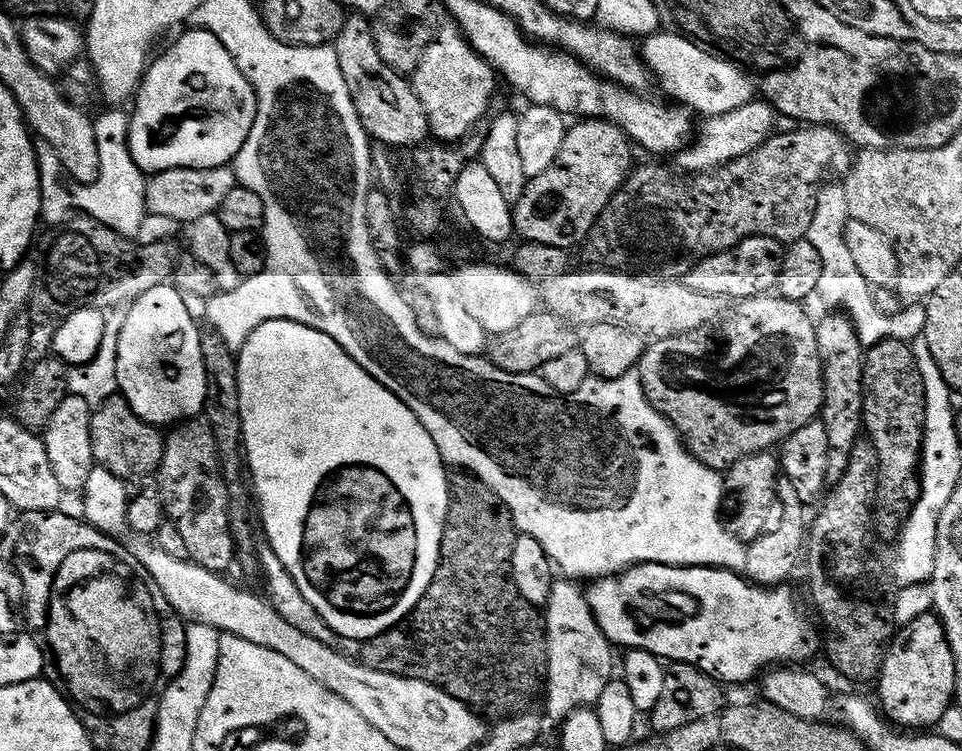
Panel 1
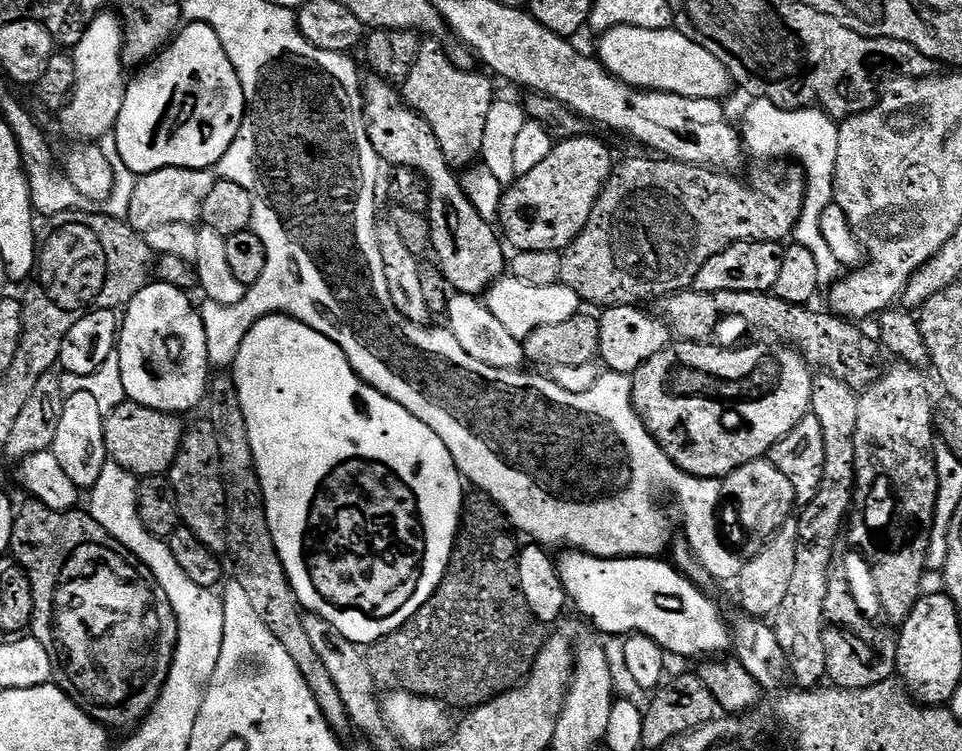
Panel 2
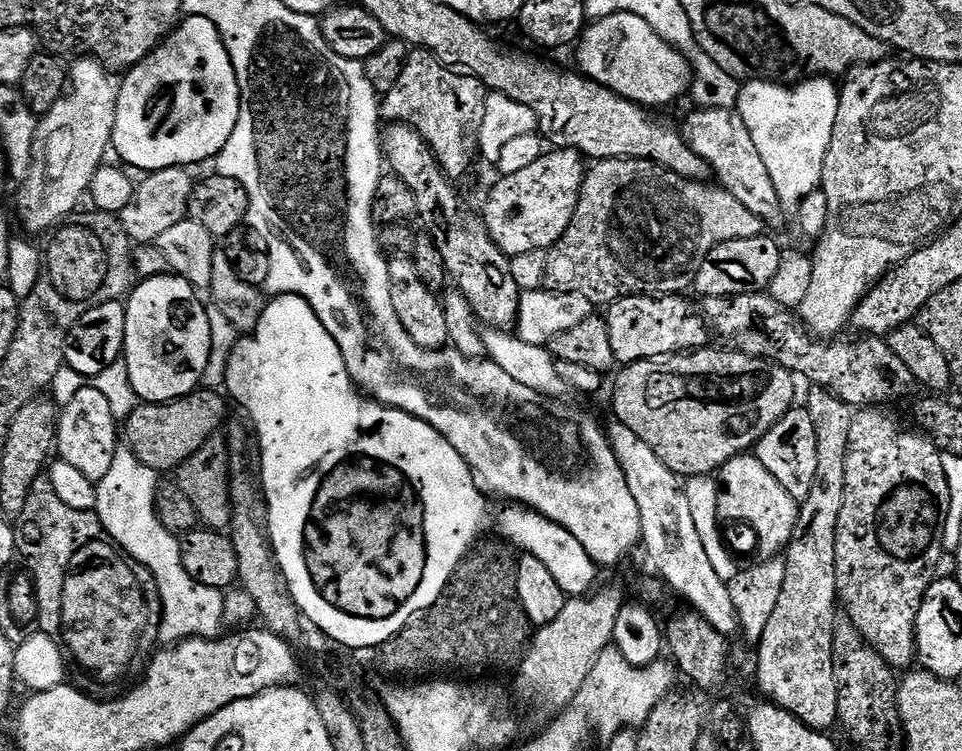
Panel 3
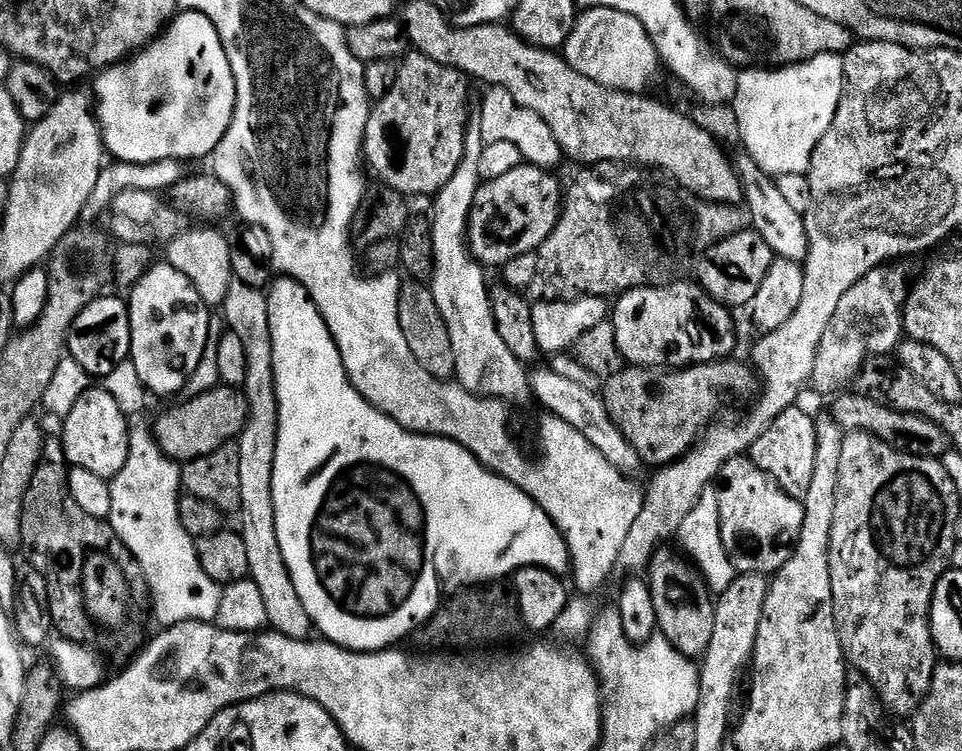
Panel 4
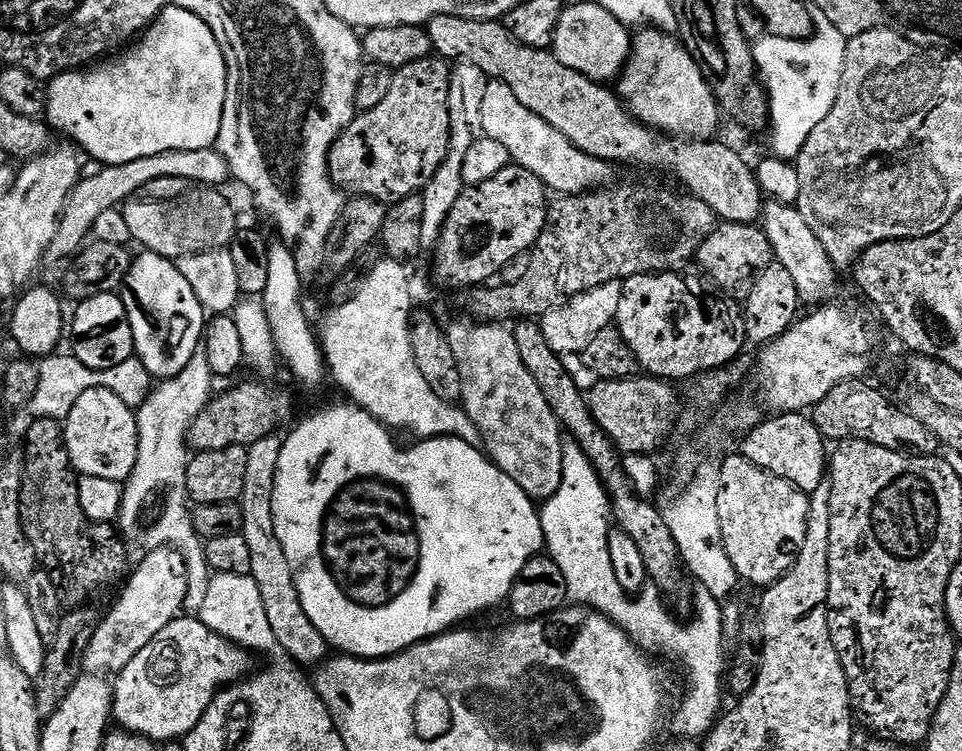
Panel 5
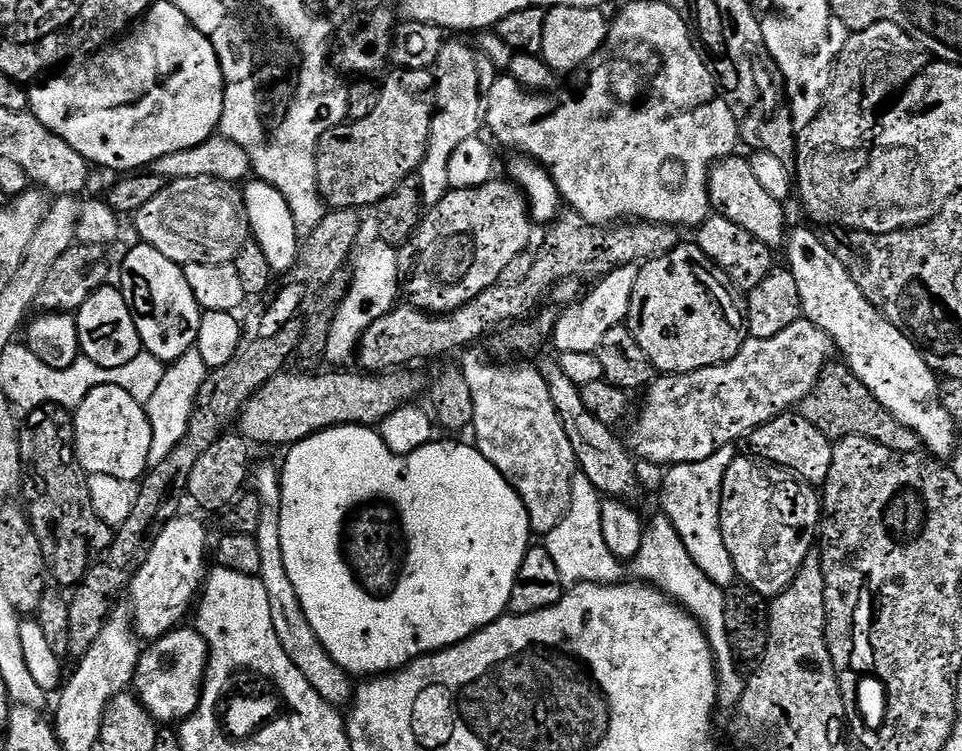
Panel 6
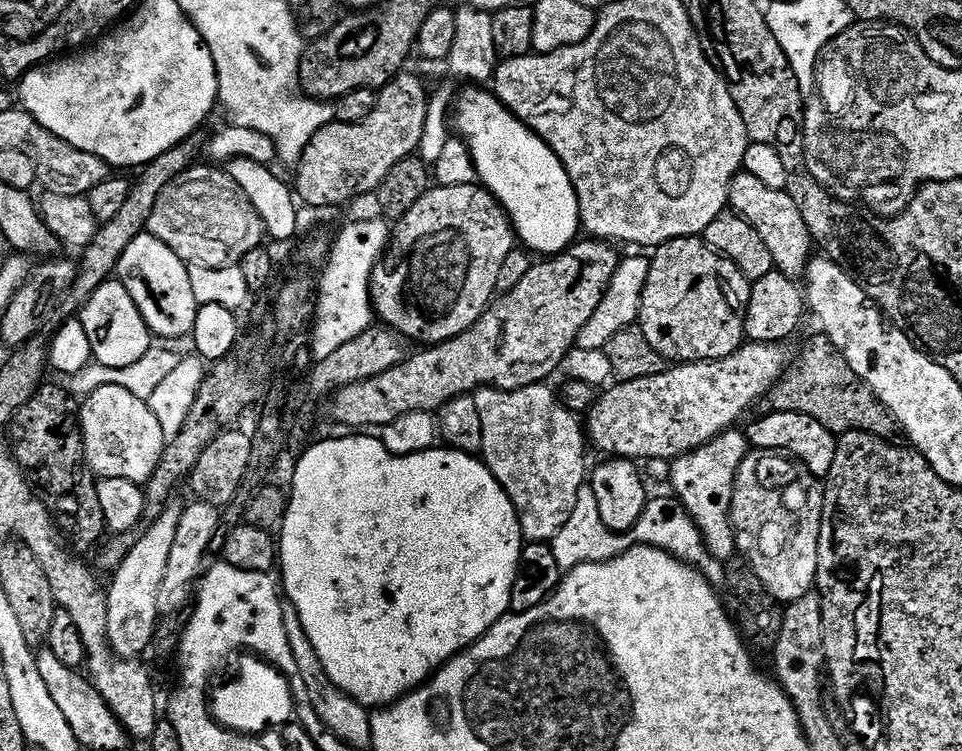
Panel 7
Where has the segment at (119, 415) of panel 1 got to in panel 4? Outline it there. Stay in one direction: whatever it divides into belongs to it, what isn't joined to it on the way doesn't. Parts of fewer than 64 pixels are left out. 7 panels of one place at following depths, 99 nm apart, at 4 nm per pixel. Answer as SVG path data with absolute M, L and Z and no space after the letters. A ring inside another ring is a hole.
M219 386L188 400L185 404L176 404L169 412L164 412L154 423L154 435L158 446L166 456L177 462L197 460L206 454L214 454L224 444L235 441L248 421L248 400L243 391L236 386Z

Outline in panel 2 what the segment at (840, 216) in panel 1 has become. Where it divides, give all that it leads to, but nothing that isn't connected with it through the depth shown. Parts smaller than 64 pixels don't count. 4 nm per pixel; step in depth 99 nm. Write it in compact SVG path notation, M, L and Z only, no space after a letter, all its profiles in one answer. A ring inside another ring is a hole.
M759 98L751 101L752 105L744 112L742 124L742 143L749 153L760 160L780 160L783 156L793 156L795 163L804 173L804 205L800 221L796 223L795 243L806 246L814 254L814 263L818 265L818 278L821 285L828 286L841 279L842 266L838 258L830 252L830 245L822 235L822 214L826 206L834 202L834 170L838 158L837 121L818 108L799 108L786 110L774 106L774 102Z

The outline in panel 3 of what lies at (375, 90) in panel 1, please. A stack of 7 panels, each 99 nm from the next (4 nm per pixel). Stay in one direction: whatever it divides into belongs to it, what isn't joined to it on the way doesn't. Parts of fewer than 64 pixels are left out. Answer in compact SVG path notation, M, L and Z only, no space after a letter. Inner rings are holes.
M392 122L382 132L382 155L390 172L414 194L416 216L424 223L423 231L442 254L447 275L455 291L461 292L471 306L473 317L487 328L515 329L522 293L510 274L510 258L498 250L484 229L483 219L468 216L456 193L457 185L437 162L432 147L409 124Z

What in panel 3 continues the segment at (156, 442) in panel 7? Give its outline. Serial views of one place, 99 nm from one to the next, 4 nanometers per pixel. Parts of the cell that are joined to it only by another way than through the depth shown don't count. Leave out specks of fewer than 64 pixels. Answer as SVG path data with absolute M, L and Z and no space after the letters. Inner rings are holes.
M87 386L62 408L60 424L56 428L55 451L59 459L70 462L70 466L81 474L86 474L94 482L106 478L106 473L114 463L118 447L118 421L110 414L110 402L96 388Z

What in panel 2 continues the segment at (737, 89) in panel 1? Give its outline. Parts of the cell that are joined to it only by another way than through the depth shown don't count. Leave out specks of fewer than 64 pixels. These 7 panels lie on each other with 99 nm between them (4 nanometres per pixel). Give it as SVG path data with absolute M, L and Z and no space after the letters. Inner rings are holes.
M614 26L599 40L600 63L611 76L632 88L703 100L720 100L730 89L726 66L722 66L710 50L702 50L698 42L690 42L690 38L677 32L675 27L646 30L638 26Z

